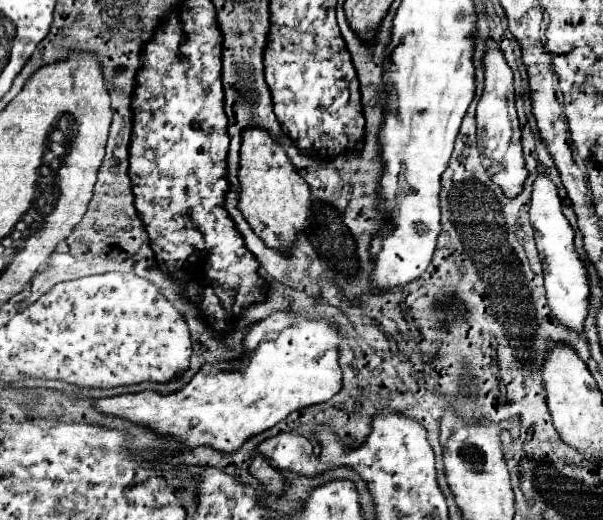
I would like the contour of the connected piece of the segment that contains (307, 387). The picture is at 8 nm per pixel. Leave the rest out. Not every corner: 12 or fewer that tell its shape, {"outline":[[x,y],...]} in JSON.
{"outline":[[279,309],[243,369],[95,407],[235,451],[341,389],[339,329]]}

